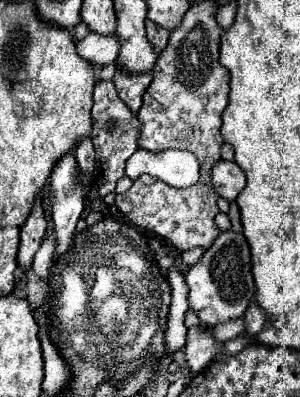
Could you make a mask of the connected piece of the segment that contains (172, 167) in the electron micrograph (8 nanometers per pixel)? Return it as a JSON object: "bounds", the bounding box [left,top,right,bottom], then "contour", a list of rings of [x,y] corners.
{"bounds":[126,148,198,188],"contour":[[[138,148],[126,162],[126,176],[136,180],[142,174],[150,174],[172,188],[188,188],[198,182],[198,160],[188,150],[164,150],[146,152]]]}

